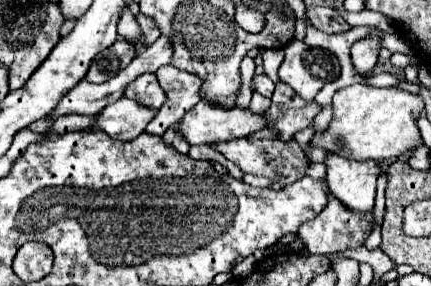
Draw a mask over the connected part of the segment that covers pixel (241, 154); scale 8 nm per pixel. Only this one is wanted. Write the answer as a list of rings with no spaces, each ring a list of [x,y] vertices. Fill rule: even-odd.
[[[243,137],[243,139],[225,141],[225,143],[213,143],[213,147],[217,151],[221,151],[229,161],[233,161],[243,173],[267,177],[267,179],[271,179],[271,183],[281,183],[281,185],[295,183],[303,175],[307,175],[307,169],[309,169],[309,159],[295,139],[291,139],[291,141],[281,141],[281,139],[257,141],[257,139]]]

